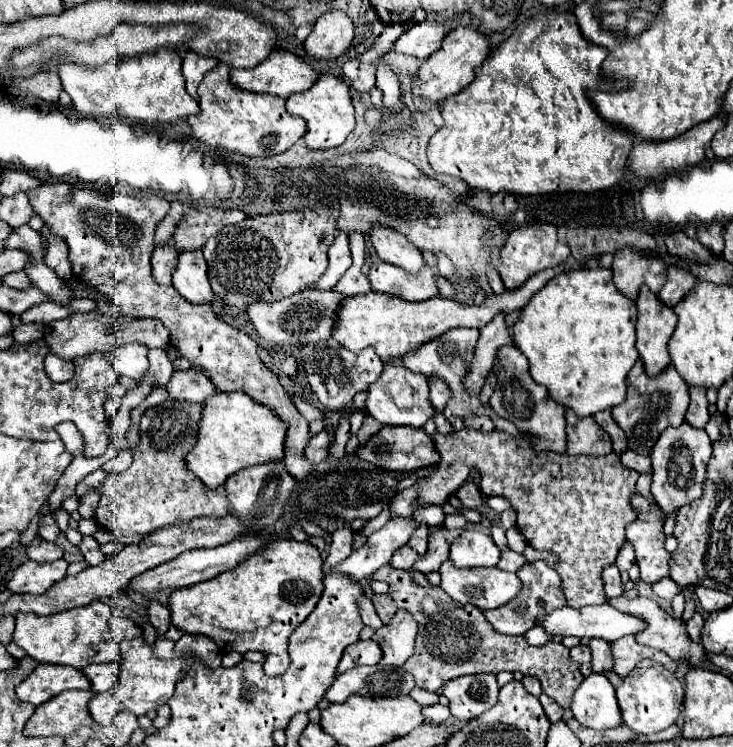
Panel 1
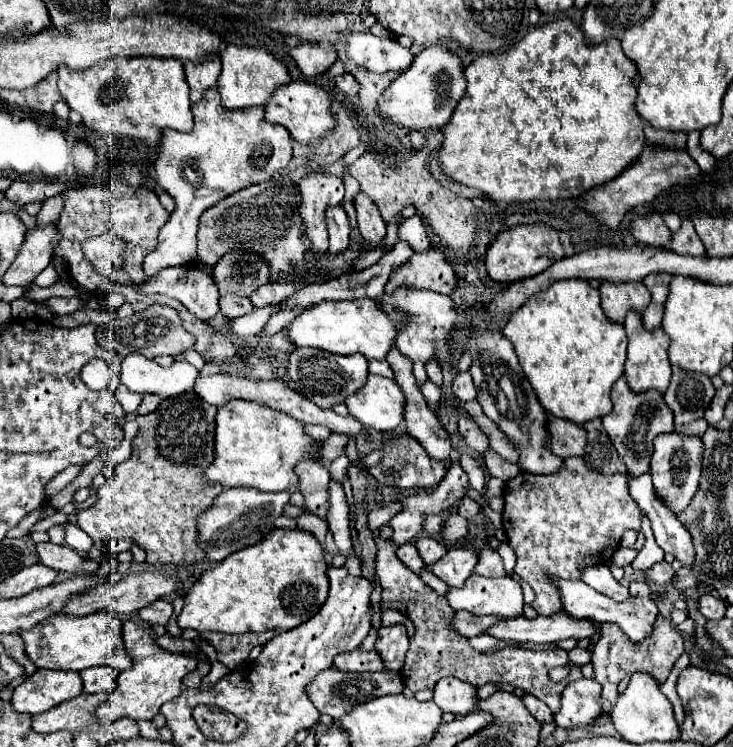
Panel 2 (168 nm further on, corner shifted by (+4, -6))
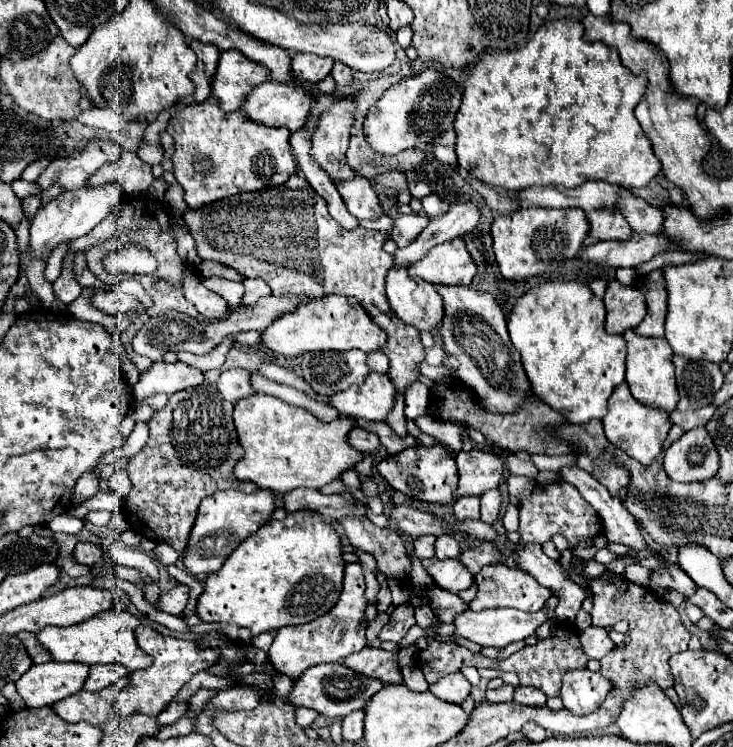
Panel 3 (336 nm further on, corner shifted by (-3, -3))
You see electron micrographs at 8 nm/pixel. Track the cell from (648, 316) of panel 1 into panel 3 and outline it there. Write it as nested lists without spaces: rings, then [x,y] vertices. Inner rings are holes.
[[[627,330],[623,334],[625,344],[627,344],[627,372],[625,372],[625,382],[631,388],[631,394],[637,402],[649,408],[673,412],[679,402],[677,386],[675,386],[675,372],[673,372],[673,350],[667,344],[665,338],[641,338],[633,330]]]

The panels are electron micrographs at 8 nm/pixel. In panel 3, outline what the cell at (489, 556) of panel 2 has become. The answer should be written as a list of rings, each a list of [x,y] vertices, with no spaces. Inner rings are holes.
[[[475,544],[473,548],[465,550],[459,554],[459,562],[471,572],[471,574],[479,574],[481,566],[485,564],[493,564],[493,562],[501,562],[501,554],[493,544]]]

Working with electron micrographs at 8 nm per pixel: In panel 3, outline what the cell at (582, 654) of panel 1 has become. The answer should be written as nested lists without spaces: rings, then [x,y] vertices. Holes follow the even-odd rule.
[[[589,626],[587,630],[581,632],[581,646],[589,658],[597,660],[601,660],[605,654],[609,654],[615,648],[607,630],[599,626]]]

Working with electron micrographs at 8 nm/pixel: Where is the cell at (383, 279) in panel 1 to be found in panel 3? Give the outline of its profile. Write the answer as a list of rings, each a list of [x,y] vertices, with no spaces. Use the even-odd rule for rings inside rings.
[[[461,238],[449,240],[445,244],[433,246],[429,258],[409,266],[411,276],[421,276],[431,284],[449,286],[469,286],[477,274],[477,266],[469,256],[465,242]]]

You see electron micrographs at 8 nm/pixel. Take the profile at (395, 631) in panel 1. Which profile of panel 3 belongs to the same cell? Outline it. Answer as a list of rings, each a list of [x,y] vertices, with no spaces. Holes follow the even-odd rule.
[[[401,604],[395,606],[391,610],[391,618],[389,622],[381,628],[379,632],[379,640],[391,640],[391,642],[399,642],[407,630],[415,624],[415,608],[411,604]]]

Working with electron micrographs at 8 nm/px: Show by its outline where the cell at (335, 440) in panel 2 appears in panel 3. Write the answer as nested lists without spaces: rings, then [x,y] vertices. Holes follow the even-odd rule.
[[[353,428],[349,434],[349,444],[357,450],[361,450],[363,454],[371,454],[375,450],[381,448],[381,442],[377,438],[375,432],[365,430],[365,428]]]

